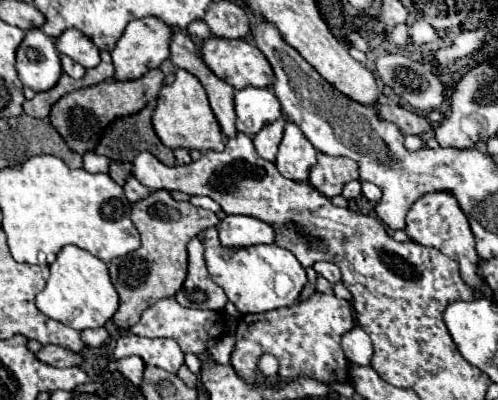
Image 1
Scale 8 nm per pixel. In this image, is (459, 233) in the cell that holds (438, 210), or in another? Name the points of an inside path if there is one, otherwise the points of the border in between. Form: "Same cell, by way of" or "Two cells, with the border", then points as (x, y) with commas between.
Same cell, by way of (453, 218)

